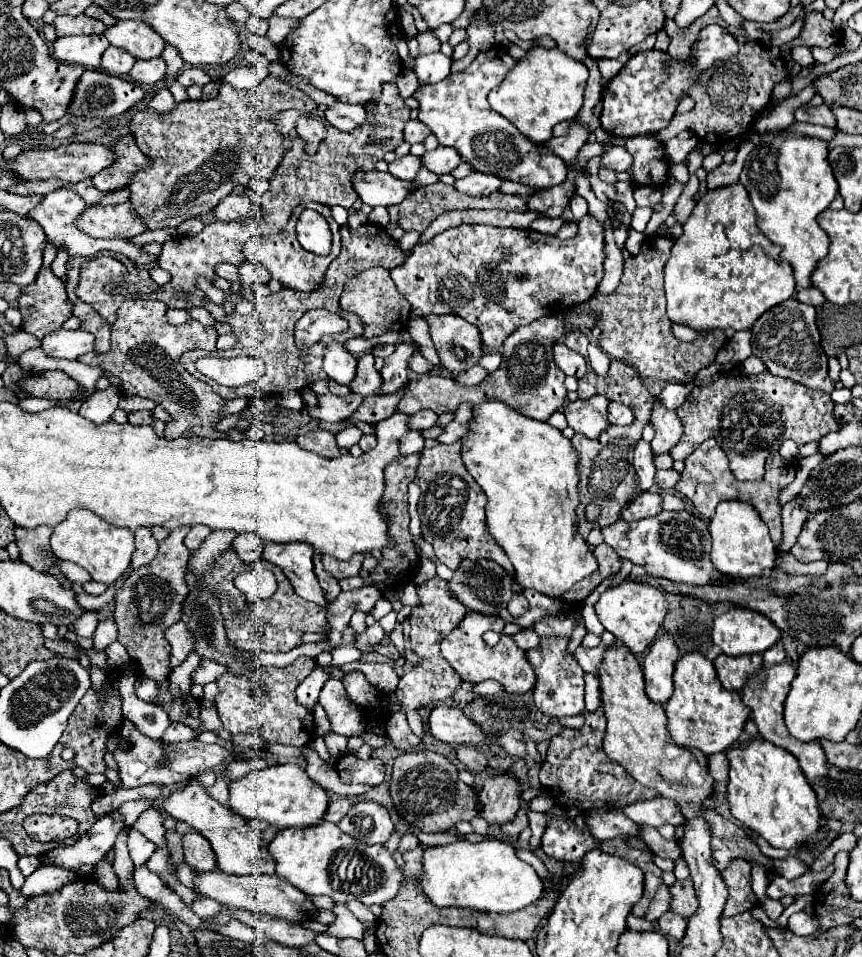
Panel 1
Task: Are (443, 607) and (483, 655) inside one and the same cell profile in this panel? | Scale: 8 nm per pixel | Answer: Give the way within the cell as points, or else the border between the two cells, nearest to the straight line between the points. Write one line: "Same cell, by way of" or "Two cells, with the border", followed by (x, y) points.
Two cells, with the border (463, 681), (462, 677), (449, 665), (448, 660), (442, 656), (441, 643), (452, 630), (455, 630), (460, 625), (460, 622), (464, 620), (469, 612)

